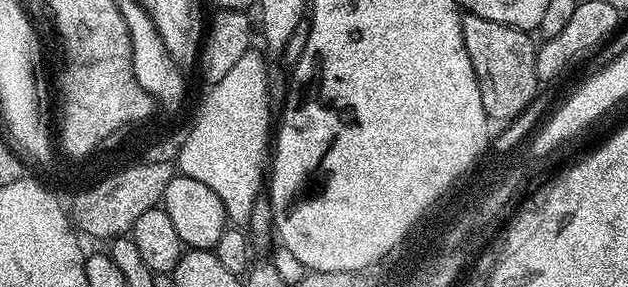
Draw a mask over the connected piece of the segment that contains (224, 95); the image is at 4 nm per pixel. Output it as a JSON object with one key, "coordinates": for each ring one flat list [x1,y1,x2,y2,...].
{"coordinates":[[250,51,244,53,235,62,235,67,231,67,231,71,227,71,227,75,223,75,223,79,214,82,209,89,209,94,201,101,197,119,188,126,189,134,182,149,178,151,175,165,180,176,199,179,199,183,211,187,211,191,223,199,225,216,230,222,245,223,262,194,263,182,267,177,267,158,271,153,269,69,256,51]]}

